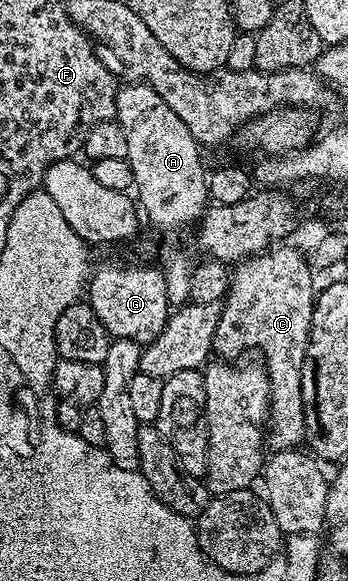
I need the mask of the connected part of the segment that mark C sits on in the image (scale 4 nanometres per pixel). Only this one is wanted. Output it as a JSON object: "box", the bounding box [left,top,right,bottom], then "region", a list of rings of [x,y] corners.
{"box":[213,246,317,452],"region":[[[287,246],[254,257],[259,267],[255,272],[255,284],[232,283],[213,345],[214,355],[227,362],[238,361],[238,356],[254,348],[263,355],[261,364],[271,391],[265,444],[271,452],[298,449],[307,436],[309,404],[303,401],[303,364],[305,368],[309,360],[307,347],[311,345],[311,323],[317,295],[317,285],[311,277],[312,265],[308,261],[307,265],[295,249],[283,247]]]}

